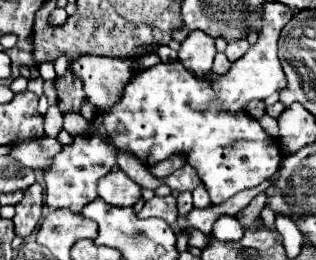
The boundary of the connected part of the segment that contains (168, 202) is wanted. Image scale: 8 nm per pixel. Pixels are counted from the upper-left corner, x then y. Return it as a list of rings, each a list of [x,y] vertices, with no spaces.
[[[171,195],[167,197],[153,197],[149,201],[145,201],[143,209],[139,211],[139,219],[149,219],[149,217],[159,217],[165,219],[169,225],[173,225],[177,221],[177,203]]]

